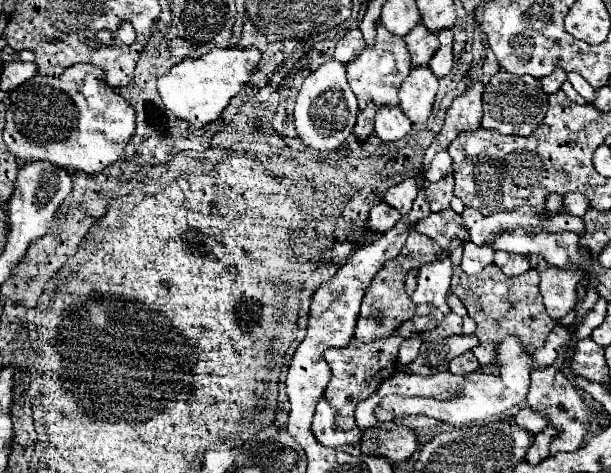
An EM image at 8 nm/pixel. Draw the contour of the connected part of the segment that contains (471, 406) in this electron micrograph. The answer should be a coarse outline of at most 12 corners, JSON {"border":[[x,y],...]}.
{"border":[[514,335],[498,375],[468,373],[460,395],[388,395],[376,417],[426,415],[456,429],[524,403],[532,355]]}

